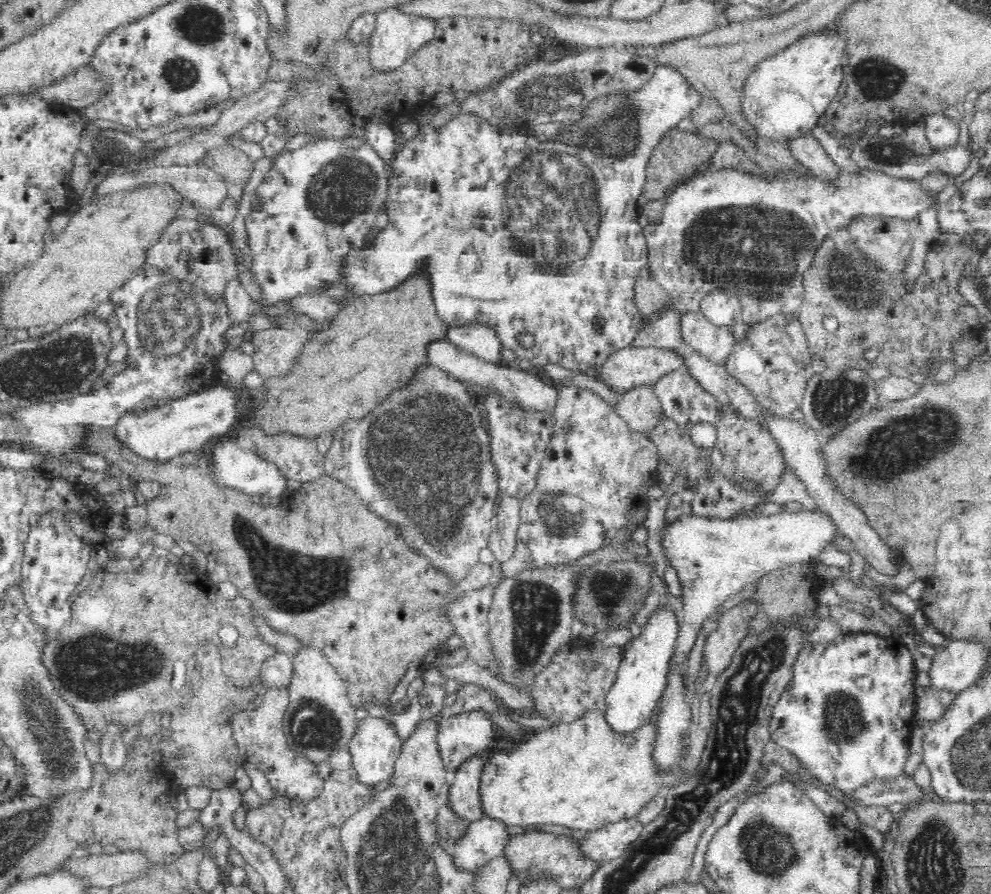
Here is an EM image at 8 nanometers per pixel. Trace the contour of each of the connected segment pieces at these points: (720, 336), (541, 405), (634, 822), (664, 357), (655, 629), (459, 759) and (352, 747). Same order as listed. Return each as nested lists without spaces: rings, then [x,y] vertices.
[[[701,311],[682,313],[681,328],[686,346],[698,350],[702,356],[706,356],[708,360],[715,361],[719,365],[725,365],[732,354],[732,350],[734,350],[734,346],[736,346],[736,338],[730,332],[730,328],[714,326]]]
[[[439,341],[428,346],[428,357],[430,363],[450,376],[458,378],[461,382],[470,382],[472,385],[482,387],[492,387],[493,390],[502,394],[509,402],[515,403],[524,410],[532,410],[536,413],[554,414],[557,403],[559,402],[558,387],[552,388],[546,382],[542,382],[535,370],[523,371],[511,364],[492,364],[486,362],[477,356],[468,354],[464,350],[460,350],[454,343],[447,341]]]
[[[636,817],[605,824],[602,828],[589,832],[583,839],[582,849],[588,857],[596,861],[618,860],[627,853],[630,844],[640,838],[643,826]]]
[[[630,345],[610,356],[610,359],[602,366],[599,380],[607,384],[612,390],[621,393],[635,386],[654,385],[665,374],[683,369],[684,358],[678,354],[676,349],[665,349],[650,345]]]
[[[666,604],[650,612],[640,634],[626,648],[619,666],[616,682],[606,696],[606,719],[620,733],[631,731],[644,724],[661,700],[670,682],[670,664],[676,656],[676,644],[680,636],[680,623],[676,612]]]
[[[464,711],[441,720],[437,738],[445,770],[452,776],[472,756],[483,754],[494,743],[497,732],[488,714]]]
[[[366,715],[358,722],[355,736],[348,747],[352,756],[352,765],[356,768],[360,780],[364,784],[374,786],[383,781],[388,782],[394,775],[396,762],[402,753],[403,739],[390,719]]]

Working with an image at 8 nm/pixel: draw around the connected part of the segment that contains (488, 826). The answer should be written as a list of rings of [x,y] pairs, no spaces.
[[[485,816],[481,820],[472,821],[466,836],[462,836],[449,849],[456,865],[474,872],[475,868],[480,868],[492,858],[503,854],[510,838],[510,825]]]

